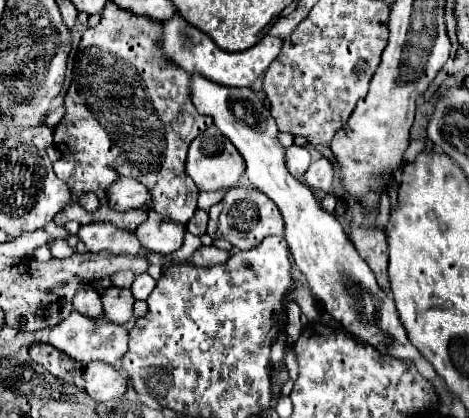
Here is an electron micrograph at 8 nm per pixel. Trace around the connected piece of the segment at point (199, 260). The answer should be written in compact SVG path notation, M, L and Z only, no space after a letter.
M201 246L189 260L187 264L195 266L195 268L207 268L207 266L217 266L223 264L229 258L229 252L219 250L215 246Z

